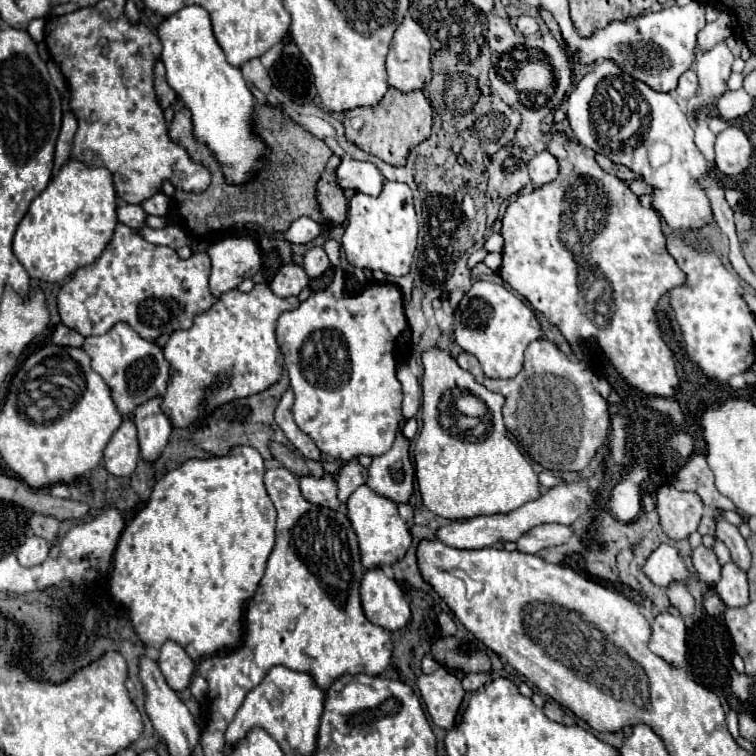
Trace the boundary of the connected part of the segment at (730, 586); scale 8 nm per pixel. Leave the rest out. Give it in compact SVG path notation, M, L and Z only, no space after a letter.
M732 561L722 567L722 579L716 585L716 593L726 607L742 607L748 601L746 573Z

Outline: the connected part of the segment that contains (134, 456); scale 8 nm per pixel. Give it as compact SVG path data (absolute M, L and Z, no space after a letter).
M124 419L104 449L104 467L116 477L130 477L136 469L138 459L140 449L136 439L136 425L132 419Z

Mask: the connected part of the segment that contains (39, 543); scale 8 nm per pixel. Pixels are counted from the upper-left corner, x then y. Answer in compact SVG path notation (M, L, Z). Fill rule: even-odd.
M28 537L16 549L16 557L22 567L34 567L48 557L48 551L50 551L50 545L42 537Z

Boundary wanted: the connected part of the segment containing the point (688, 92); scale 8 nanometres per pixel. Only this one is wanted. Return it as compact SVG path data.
M690 69L680 77L676 95L678 95L678 99L690 99L690 97L694 97L696 91L698 91L698 77L696 77L696 71Z

